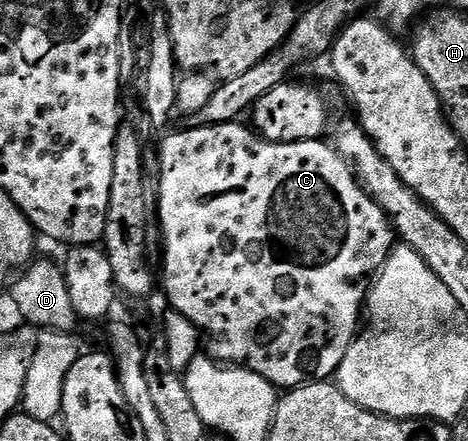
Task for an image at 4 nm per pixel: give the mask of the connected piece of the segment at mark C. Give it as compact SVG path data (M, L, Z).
M236 121L233 123L222 123L221 125L209 125L208 127L193 127L188 126L187 131L175 131L172 135L170 133L162 136L163 144L157 148L157 156L159 161L159 191L157 200L159 200L159 227L163 230L163 275L161 271L161 287L167 290L167 299L172 303L174 310L184 315L185 318L191 322L196 329L204 336L207 335L211 340L206 340L205 351L211 359L218 361L223 365L230 365L233 367L244 367L246 371L257 373L261 377L265 377L265 381L269 381L272 388L290 389L293 387L303 387L307 383L322 383L330 380L332 376L338 372L341 361L345 361L345 353L349 353L351 344L355 342L356 335L361 330L361 320L365 315L365 304L367 296L370 292L373 280L382 271L383 266L387 264L387 258L391 256L391 252L397 243L397 236L395 228L391 225L391 220L388 219L386 213L382 211L378 205L375 204L374 199L368 195L363 184L359 182L356 174L351 169L350 163L346 159L341 158L339 152L335 150L330 142L323 139L306 139L305 141L297 141L296 143L270 143L262 135L256 133L250 126L244 125L242 122Z

